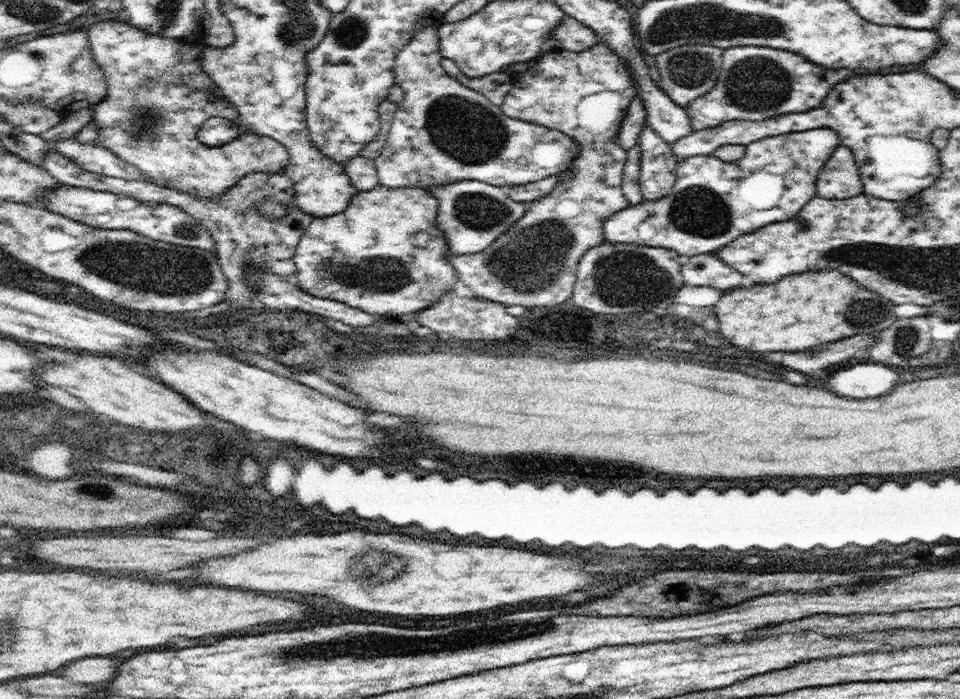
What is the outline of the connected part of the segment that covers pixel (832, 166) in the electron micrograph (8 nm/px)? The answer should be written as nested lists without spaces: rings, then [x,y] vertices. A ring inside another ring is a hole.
[[[838,145],[817,178],[817,195],[842,200],[864,193],[863,182],[852,151]]]

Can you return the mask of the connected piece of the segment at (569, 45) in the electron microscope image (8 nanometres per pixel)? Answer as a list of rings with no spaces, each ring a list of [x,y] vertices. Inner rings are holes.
[[[568,15],[562,17],[559,25],[551,33],[551,38],[560,43],[559,49],[572,52],[582,52],[599,43],[593,28]]]

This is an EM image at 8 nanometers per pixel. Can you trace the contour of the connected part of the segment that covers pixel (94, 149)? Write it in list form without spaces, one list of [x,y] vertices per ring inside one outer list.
[[[73,137],[61,138],[53,148],[80,168],[126,180],[146,180],[138,167],[123,161],[100,145],[81,144]]]

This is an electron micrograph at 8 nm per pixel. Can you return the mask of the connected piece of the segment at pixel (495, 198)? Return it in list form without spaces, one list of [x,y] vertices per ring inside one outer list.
[[[482,181],[451,182],[429,186],[427,191],[438,199],[436,224],[446,237],[448,250],[454,255],[482,253],[509,226],[518,222],[527,209],[526,203],[512,200],[505,188]]]

